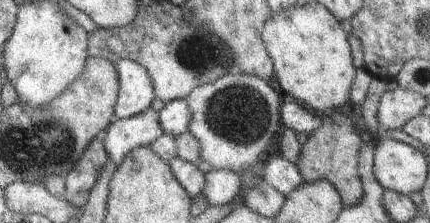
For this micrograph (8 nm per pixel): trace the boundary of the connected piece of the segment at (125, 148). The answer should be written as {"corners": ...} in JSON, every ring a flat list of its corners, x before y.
{"corners":[[147,107,144,111,129,118,113,119,99,135,107,159,117,167,127,153,145,147,153,139,160,137,161,129,157,123,157,111]]}

